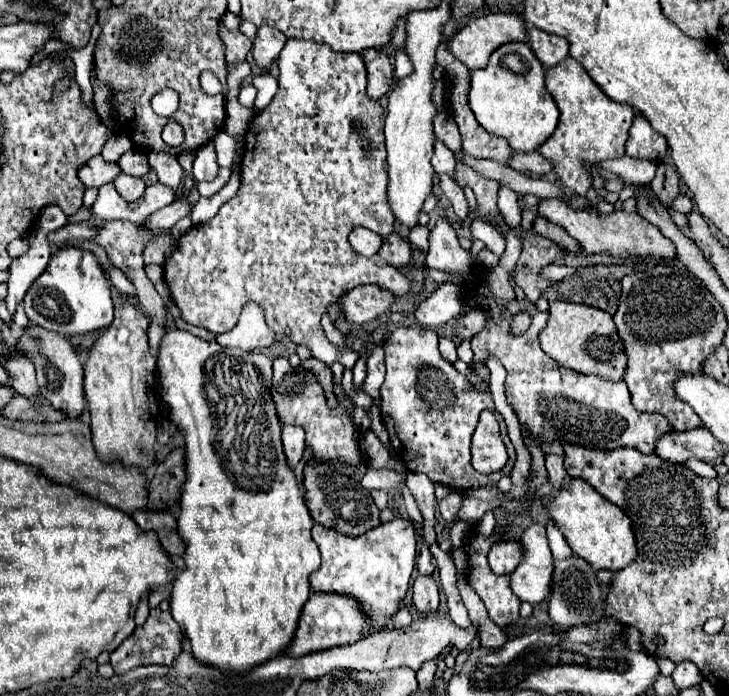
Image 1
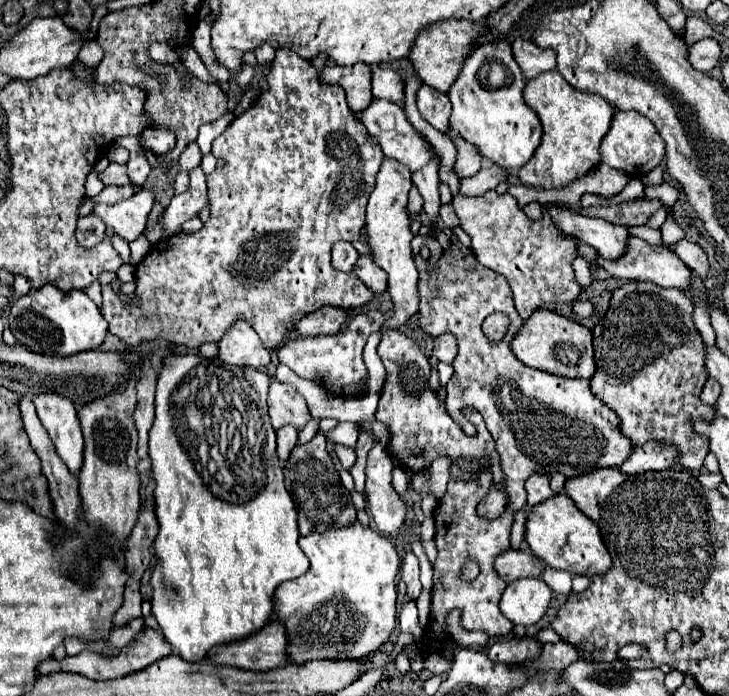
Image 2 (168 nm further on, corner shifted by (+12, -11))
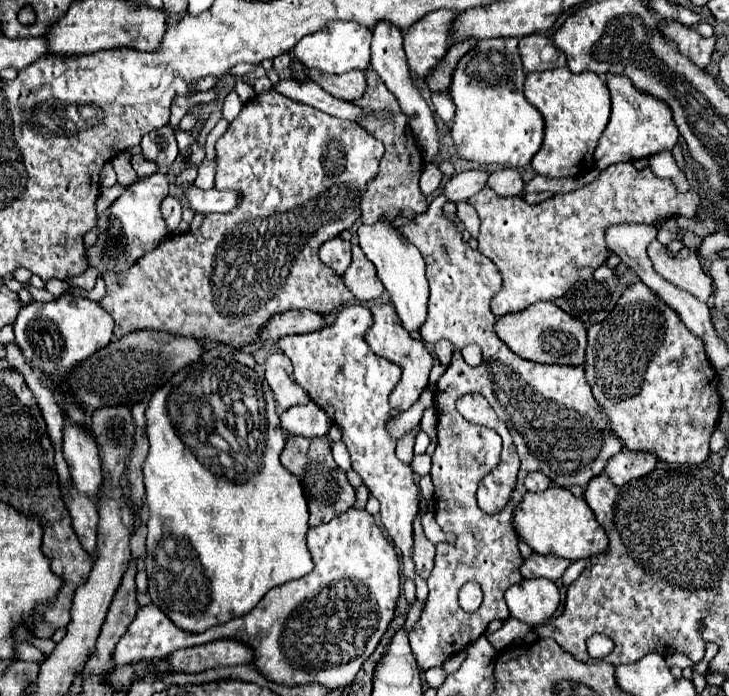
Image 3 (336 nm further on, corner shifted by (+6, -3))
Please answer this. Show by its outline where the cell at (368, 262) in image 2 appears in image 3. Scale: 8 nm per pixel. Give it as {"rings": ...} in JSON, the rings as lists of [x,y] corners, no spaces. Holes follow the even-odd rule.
{"rings":[[[358,243],[352,245],[352,263],[342,275],[344,285],[358,301],[372,301],[384,293],[384,285],[376,275],[376,267],[366,259]]]}

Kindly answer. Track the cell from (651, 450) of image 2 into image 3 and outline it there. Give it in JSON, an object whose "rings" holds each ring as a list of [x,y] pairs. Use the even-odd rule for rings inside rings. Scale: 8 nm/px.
{"rings":[[[620,451],[608,459],[604,473],[616,487],[630,483],[632,479],[640,479],[648,475],[656,467],[658,459],[650,453],[634,453],[634,451]]]}

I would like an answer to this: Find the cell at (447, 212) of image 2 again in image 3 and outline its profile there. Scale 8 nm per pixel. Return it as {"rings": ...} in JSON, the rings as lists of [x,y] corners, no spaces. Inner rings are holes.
{"rings":[[[458,203],[458,219],[464,223],[466,231],[476,237],[478,235],[478,227],[480,227],[480,219],[478,219],[478,213],[476,209],[470,205],[470,203]]]}

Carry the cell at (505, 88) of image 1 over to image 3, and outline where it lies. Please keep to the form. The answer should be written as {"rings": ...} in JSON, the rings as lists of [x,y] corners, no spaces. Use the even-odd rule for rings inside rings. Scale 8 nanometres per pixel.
{"rings":[[[480,39],[458,61],[448,91],[456,105],[450,135],[462,159],[512,167],[532,161],[544,137],[544,121],[522,93],[524,77],[518,39]]]}

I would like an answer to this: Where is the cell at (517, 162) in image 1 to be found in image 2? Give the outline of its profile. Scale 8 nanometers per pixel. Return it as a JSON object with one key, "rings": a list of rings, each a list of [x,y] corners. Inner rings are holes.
{"rings":[[[486,165],[482,167],[474,177],[460,181],[460,193],[462,195],[484,195],[490,189],[496,189],[500,181],[506,181],[510,177],[508,169],[502,169],[498,165]]]}

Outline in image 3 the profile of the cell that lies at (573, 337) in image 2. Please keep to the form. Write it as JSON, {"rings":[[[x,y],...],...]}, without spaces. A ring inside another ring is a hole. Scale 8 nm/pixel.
{"rings":[[[538,301],[518,313],[506,313],[496,319],[494,333],[508,345],[508,349],[522,359],[552,365],[582,365],[586,351],[586,327],[582,321],[570,317],[550,301]]]}

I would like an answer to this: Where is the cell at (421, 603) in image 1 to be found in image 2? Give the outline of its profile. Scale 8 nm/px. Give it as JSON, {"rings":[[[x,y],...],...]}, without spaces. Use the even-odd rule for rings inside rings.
{"rings":[[[412,551],[406,553],[400,569],[402,569],[402,579],[404,579],[406,587],[408,587],[406,597],[412,599],[412,601],[416,601],[420,597],[420,593],[422,593],[422,585],[420,585],[420,579],[418,579],[418,575],[420,575],[418,559],[416,559],[416,555]]]}

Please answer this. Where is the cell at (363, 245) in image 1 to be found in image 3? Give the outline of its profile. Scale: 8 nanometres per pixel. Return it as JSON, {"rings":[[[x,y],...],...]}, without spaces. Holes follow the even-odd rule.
{"rings":[[[334,237],[326,243],[322,243],[322,247],[318,249],[318,257],[336,275],[342,275],[346,271],[346,267],[350,265],[350,247],[352,247],[350,241],[342,241],[340,237]]]}

